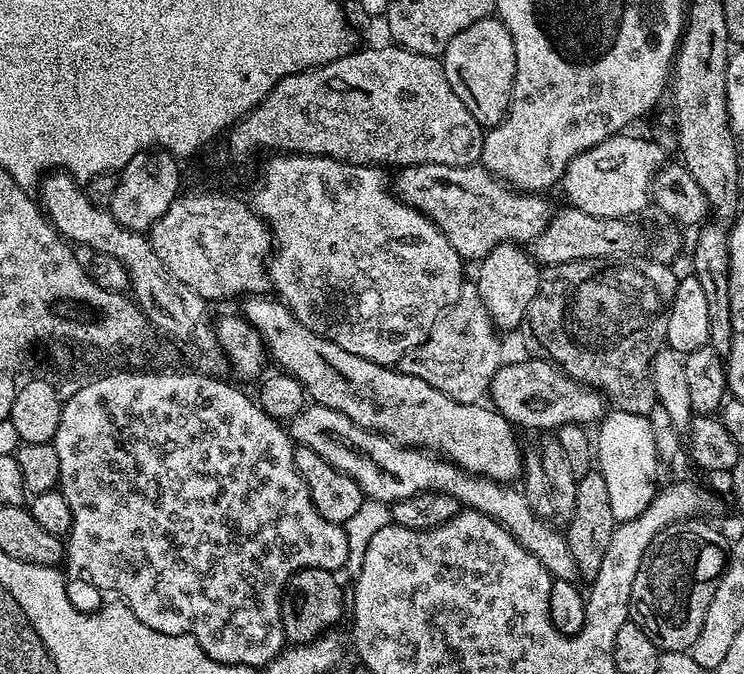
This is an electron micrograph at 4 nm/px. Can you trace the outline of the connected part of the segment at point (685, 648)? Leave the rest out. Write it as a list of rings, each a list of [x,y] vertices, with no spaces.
[[[700,518],[667,524],[654,542],[650,542],[642,558],[642,566],[638,566],[638,574],[634,574],[630,616],[635,623],[642,625],[660,649],[666,652],[688,652],[691,649],[694,638],[698,638],[698,633],[702,631],[702,622],[706,622],[706,610],[710,610],[710,598],[714,598],[716,584],[728,563],[728,554],[723,534],[703,524]]]

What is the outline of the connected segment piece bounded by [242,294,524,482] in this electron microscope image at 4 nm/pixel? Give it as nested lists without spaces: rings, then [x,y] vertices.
[[[264,294],[249,295],[243,301],[242,315],[260,332],[267,355],[271,359],[273,356],[283,371],[298,378],[315,403],[344,412],[360,428],[381,432],[399,444],[435,452],[475,476],[501,482],[521,479],[524,452],[516,437],[517,429],[495,407],[484,402],[454,402],[422,378],[358,358],[358,354],[350,354],[350,350],[342,350],[342,346],[307,329],[285,303],[268,298]]]

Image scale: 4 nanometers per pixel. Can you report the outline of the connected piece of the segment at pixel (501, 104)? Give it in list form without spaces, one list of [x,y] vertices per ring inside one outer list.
[[[489,18],[474,22],[474,26],[466,26],[462,34],[454,34],[450,46],[446,46],[442,57],[446,82],[456,90],[458,98],[474,114],[474,118],[480,123],[480,127],[487,130],[501,124],[504,117],[508,115],[508,107],[512,101],[512,91],[514,90],[514,78],[516,77],[516,47],[510,38],[510,30],[498,18]]]

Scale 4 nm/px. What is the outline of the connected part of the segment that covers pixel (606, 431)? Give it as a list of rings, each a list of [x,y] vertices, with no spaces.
[[[620,409],[609,411],[599,423],[599,428],[594,440],[596,466],[609,487],[610,508],[616,521],[624,523],[642,514],[658,491],[655,480],[660,461],[654,432],[648,416]]]

